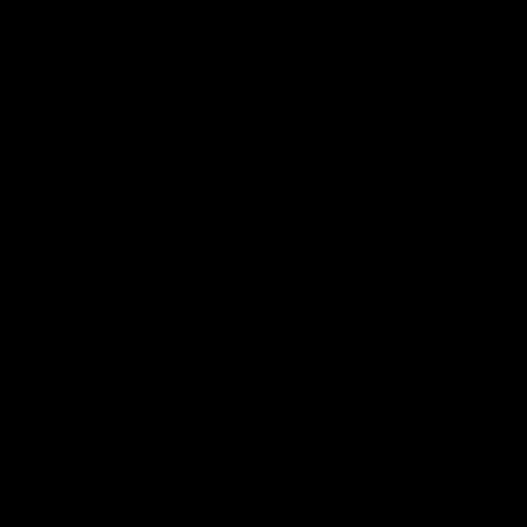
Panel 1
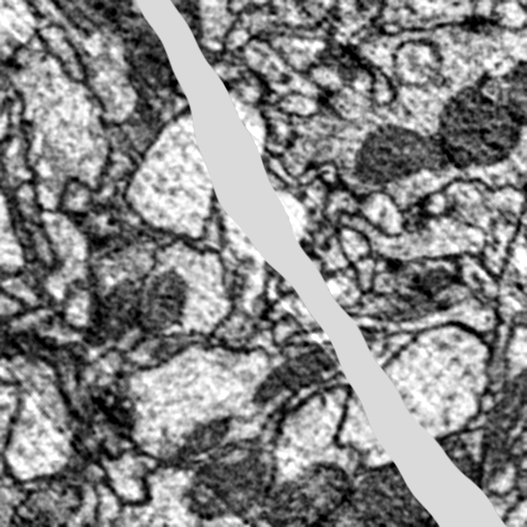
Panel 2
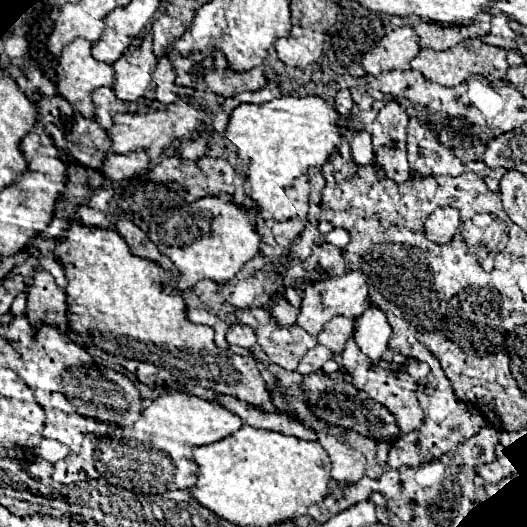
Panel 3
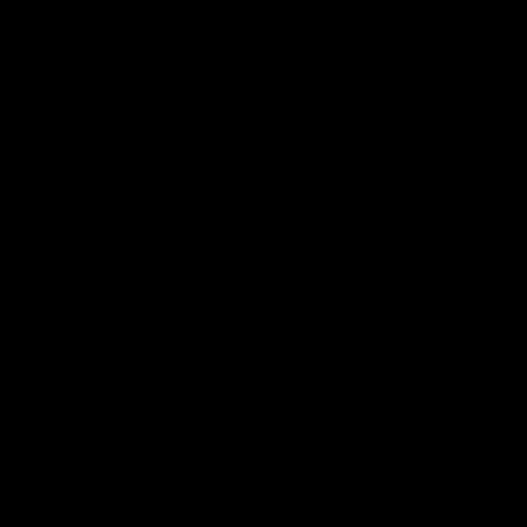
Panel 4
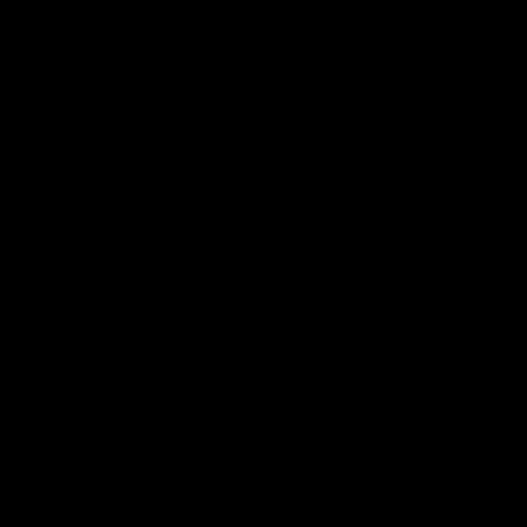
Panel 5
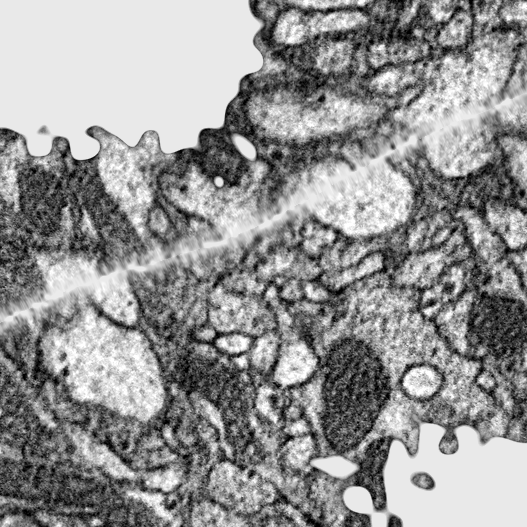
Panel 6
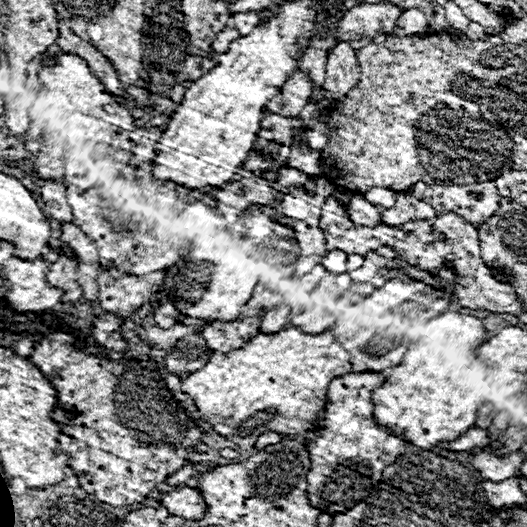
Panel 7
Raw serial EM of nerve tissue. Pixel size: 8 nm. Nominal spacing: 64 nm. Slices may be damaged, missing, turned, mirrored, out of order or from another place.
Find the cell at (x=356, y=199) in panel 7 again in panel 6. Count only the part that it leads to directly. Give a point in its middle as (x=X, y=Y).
(x=294, y=364)

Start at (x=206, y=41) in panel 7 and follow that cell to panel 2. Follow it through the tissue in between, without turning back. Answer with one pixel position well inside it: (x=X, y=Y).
(x=215, y=21)

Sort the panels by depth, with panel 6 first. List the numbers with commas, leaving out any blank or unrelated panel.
6, 3, 2, 7

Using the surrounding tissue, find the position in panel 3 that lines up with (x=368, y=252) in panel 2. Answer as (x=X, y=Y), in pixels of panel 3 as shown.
(x=336, y=345)

